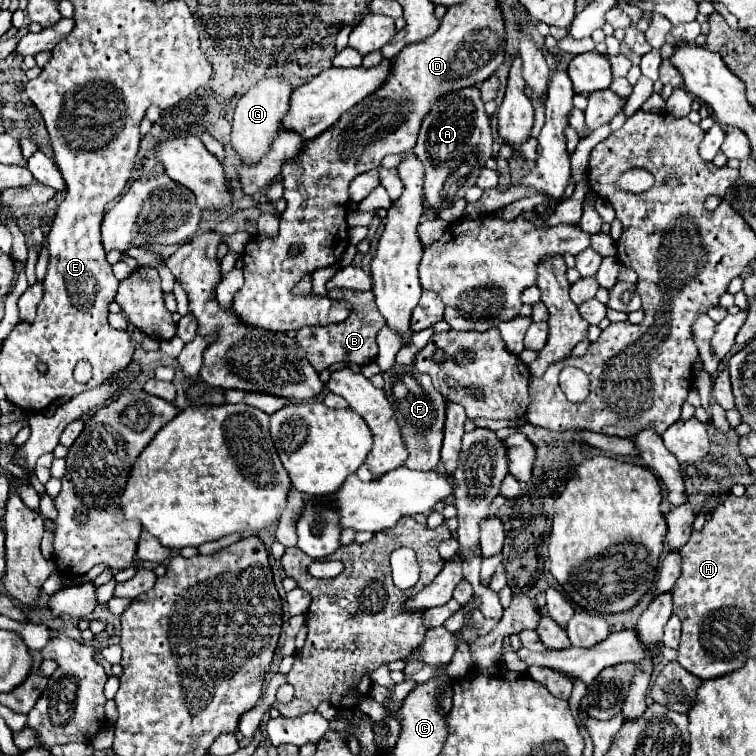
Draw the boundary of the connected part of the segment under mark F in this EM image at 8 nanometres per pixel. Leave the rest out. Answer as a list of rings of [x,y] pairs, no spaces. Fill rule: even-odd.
[[[393,365],[383,373],[385,377],[385,393],[397,413],[397,423],[409,451],[405,467],[417,471],[435,469],[439,463],[441,443],[443,443],[443,427],[445,427],[445,397],[433,387],[431,377],[425,373],[417,373],[415,365]]]

